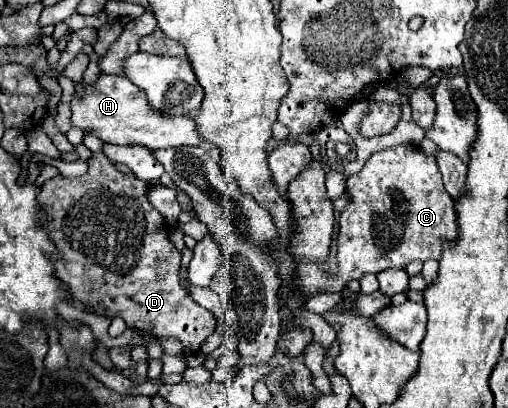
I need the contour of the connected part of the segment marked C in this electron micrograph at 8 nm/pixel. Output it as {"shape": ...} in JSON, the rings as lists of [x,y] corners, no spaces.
{"shape":[[[414,143],[372,153],[364,167],[346,179],[346,195],[350,203],[338,219],[338,269],[326,273],[308,269],[308,261],[300,261],[296,287],[304,291],[304,299],[320,291],[340,291],[348,281],[366,273],[376,275],[390,267],[406,267],[414,259],[440,259],[444,239],[456,239],[454,199],[444,189],[434,157],[424,155]]]}

